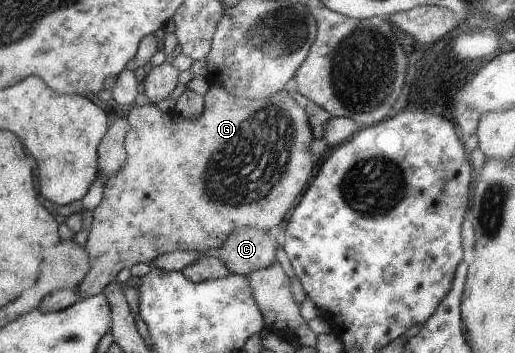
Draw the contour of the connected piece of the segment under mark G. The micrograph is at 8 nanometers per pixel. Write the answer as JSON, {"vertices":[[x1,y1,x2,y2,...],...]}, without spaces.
{"vertices":[[209,84,203,98,203,112,195,118,189,120,181,118,173,111,162,112,155,103,147,102,143,106,133,104,130,108,123,110,127,118,127,132,124,138,124,150,126,152,123,166,113,176,109,176,104,181,103,192,99,204,92,210,92,222,88,230,88,237,84,244,87,252,87,262,89,262,89,272,85,274,83,280,77,287,77,294,81,299,89,298,101,293,104,286,115,280,115,276,122,268,130,268,137,263,149,263,160,254,171,251,187,252,208,252,220,248,225,242,228,234,234,229,241,227,257,228,262,231,275,231,277,224,283,220,283,216,289,212,293,206,293,200,301,190,305,188,309,174,313,170,311,162,311,152,309,152,309,142,313,139,311,123,308,121,307,111,290,95,285,89,279,93,272,94,271,97,261,98,261,100,249,100,230,95,220,84]]}

